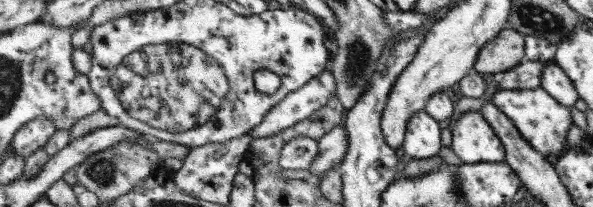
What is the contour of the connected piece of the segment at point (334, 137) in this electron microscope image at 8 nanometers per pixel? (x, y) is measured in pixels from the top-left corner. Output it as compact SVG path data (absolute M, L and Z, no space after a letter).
M343 124L338 125L319 140L319 154L310 165L310 172L316 176L339 167L348 155L348 130Z

